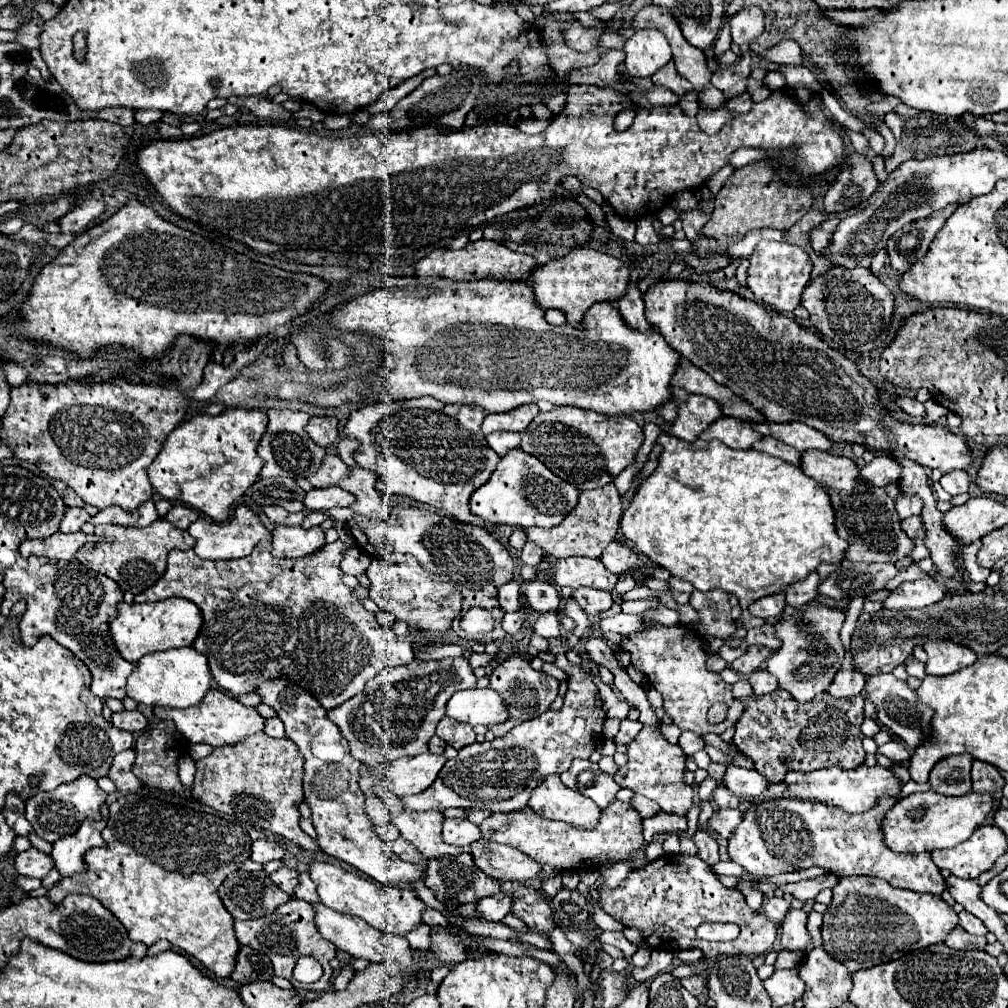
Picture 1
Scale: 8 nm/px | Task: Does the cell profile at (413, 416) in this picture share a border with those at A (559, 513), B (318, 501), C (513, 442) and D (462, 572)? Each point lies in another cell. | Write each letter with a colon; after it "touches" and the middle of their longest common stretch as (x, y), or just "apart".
A: touches (478, 489)
B: apart
C: touches (490, 447)
D: touches (470, 524)

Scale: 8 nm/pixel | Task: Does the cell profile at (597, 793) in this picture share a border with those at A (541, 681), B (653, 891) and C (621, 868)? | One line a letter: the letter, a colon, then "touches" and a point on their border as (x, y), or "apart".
A: apart
B: apart
C: apart

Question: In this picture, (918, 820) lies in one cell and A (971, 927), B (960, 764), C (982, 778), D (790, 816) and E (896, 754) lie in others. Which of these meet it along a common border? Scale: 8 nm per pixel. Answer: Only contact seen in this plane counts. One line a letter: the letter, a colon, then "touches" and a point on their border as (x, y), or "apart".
A: apart
B: touches (949, 795)
C: touches (983, 792)
D: touches (886, 845)
E: apart

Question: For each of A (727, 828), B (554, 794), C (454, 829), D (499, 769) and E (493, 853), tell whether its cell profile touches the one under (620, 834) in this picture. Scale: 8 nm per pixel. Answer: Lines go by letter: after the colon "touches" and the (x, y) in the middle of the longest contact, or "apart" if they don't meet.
A: apart
B: touches (564, 821)
C: touches (480, 831)
D: touches (509, 812)
E: touches (513, 847)

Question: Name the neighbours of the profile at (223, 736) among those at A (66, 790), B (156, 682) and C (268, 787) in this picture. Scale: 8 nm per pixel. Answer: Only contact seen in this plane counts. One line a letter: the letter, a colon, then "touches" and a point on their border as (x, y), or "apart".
A: apart
B: touches (182, 707)
C: touches (240, 741)

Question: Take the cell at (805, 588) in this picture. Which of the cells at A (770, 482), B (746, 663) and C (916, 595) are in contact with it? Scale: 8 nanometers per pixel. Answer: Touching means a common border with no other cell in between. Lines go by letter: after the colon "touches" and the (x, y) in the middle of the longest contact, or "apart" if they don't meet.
A: touches (799, 581)
B: apart
C: apart

